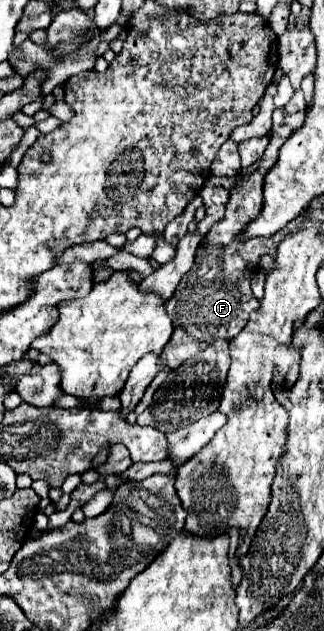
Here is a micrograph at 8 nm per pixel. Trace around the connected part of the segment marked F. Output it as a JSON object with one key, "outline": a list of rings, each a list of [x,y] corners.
{"outline":[[[301,89],[295,91],[295,95],[287,105],[273,111],[271,143],[265,155],[261,157],[261,165],[255,169],[255,173],[249,173],[247,177],[241,177],[235,183],[229,195],[225,217],[219,223],[215,223],[211,231],[205,235],[203,243],[197,249],[195,265],[191,267],[189,273],[183,275],[175,295],[165,303],[165,311],[171,317],[175,331],[159,357],[161,371],[177,369],[181,363],[185,363],[185,359],[203,351],[219,337],[233,339],[245,327],[249,315],[259,305],[259,301],[251,293],[249,281],[253,273],[259,271],[261,255],[265,253],[275,255],[275,243],[279,243],[279,235],[273,235],[271,239],[251,239],[251,241],[239,241],[237,237],[239,231],[243,231],[243,227],[247,227],[247,223],[255,219],[255,215],[259,215],[263,205],[263,175],[275,165],[279,147],[293,135],[295,129],[299,129],[305,123],[305,111],[307,107]]]}

